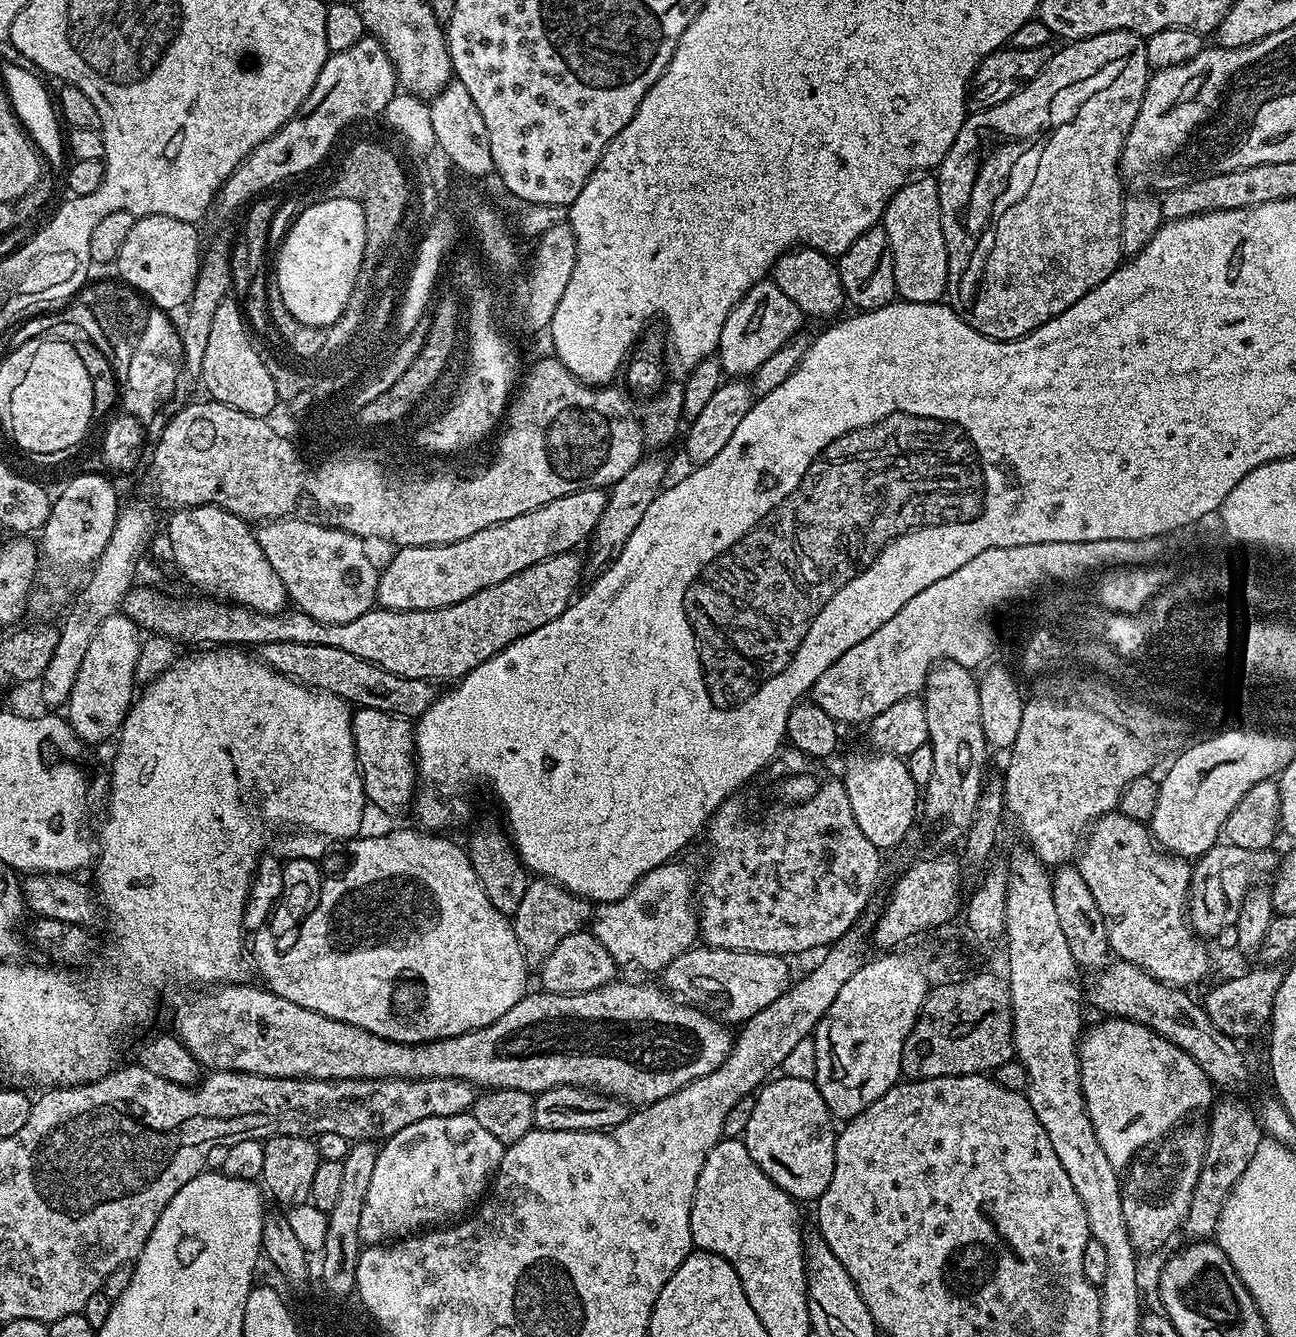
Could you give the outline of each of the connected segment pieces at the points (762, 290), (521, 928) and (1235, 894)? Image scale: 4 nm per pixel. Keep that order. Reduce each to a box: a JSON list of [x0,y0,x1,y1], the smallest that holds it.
[[718,278,805,378],[511,878,594,966],[1188,842,1257,937]]

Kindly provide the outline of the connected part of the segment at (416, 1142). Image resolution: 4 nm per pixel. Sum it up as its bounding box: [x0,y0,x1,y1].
[359,1113,505,1246]

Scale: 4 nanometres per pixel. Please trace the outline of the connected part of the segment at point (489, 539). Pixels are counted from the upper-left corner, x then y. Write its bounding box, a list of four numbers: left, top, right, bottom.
[376,488,607,612]

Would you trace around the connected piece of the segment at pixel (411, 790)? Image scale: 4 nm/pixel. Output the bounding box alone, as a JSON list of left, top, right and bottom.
[352,708,418,812]

